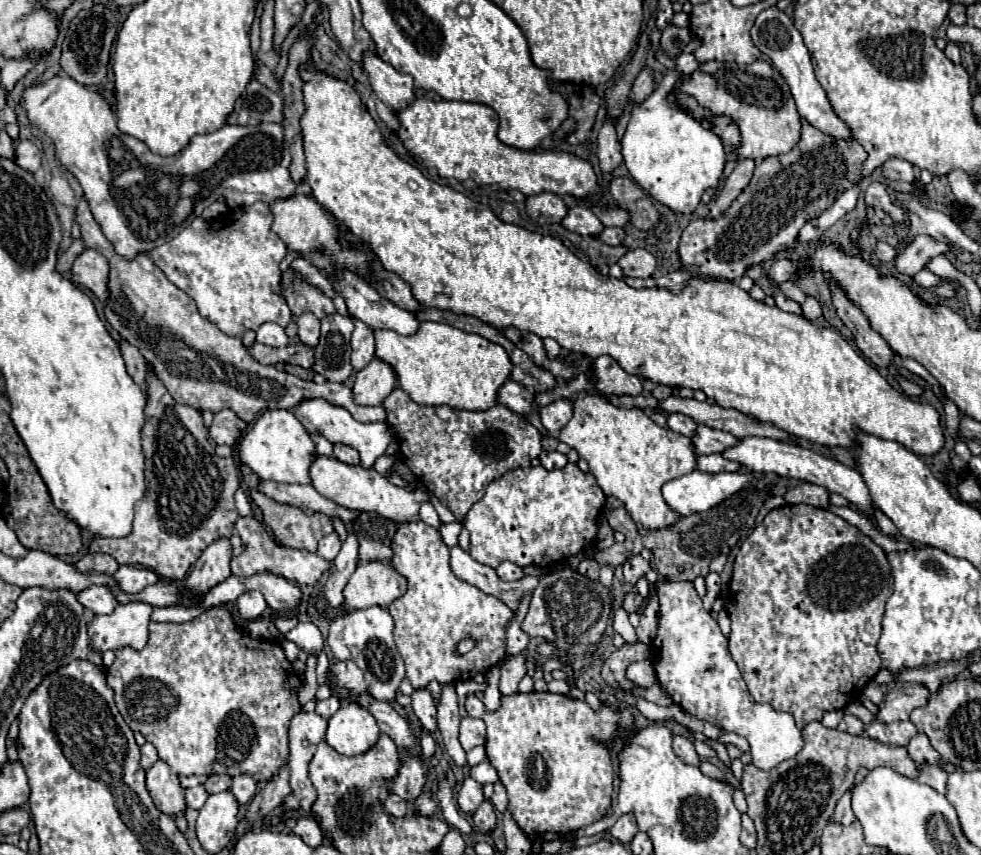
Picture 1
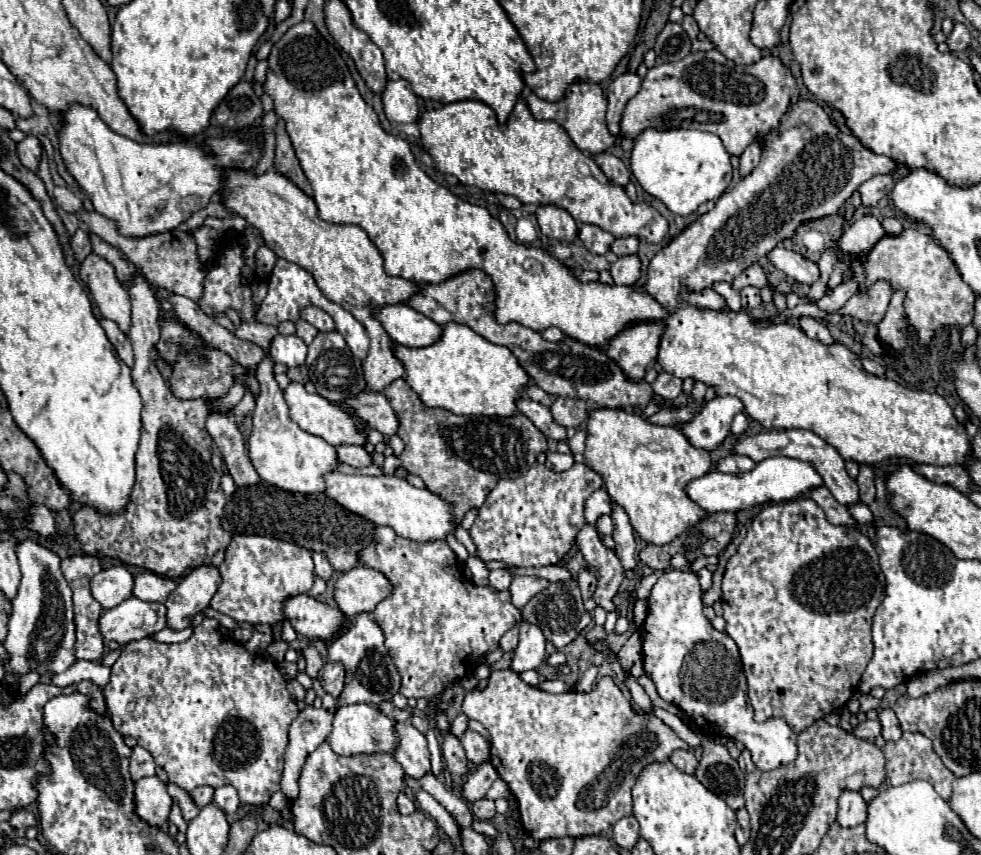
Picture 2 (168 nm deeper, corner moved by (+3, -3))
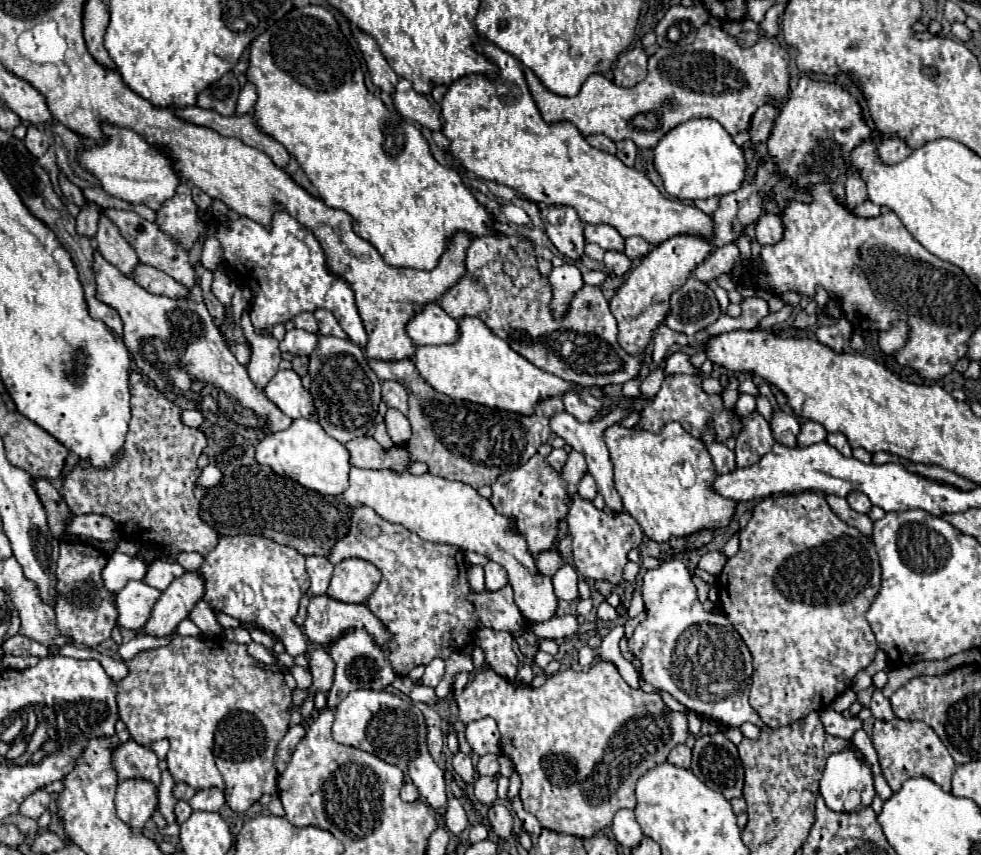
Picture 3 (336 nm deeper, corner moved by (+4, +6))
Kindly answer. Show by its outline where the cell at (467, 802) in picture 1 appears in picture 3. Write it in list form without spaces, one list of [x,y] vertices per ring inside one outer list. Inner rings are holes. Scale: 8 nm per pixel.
[[[483,755],[477,763],[479,775],[497,775],[499,773],[499,761],[497,755]]]

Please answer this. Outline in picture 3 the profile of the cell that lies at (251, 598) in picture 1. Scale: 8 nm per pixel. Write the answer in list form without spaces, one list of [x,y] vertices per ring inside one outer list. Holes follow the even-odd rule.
[[[263,535],[221,537],[217,547],[205,555],[199,575],[205,581],[205,601],[213,609],[225,611],[243,625],[253,625],[275,635],[291,657],[307,651],[307,641],[293,621],[299,601],[309,589],[309,575],[301,553]]]

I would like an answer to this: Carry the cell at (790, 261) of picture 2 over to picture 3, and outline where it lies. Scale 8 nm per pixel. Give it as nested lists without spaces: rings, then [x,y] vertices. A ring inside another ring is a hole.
[[[763,213],[755,221],[755,237],[761,245],[773,245],[781,239],[781,235],[783,235],[783,225],[781,225],[779,215]]]

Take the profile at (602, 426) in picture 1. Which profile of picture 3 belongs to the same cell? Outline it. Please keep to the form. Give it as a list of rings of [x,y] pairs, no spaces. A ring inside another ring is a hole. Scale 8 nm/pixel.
[[[667,423],[657,435],[611,425],[605,431],[605,443],[615,465],[615,489],[621,495],[623,507],[641,525],[649,539],[667,543],[671,537],[687,537],[703,529],[729,527],[737,503],[711,491],[711,479],[717,475],[711,455],[705,445],[691,437],[679,423]],[[685,461],[691,463],[697,473],[693,487],[681,487],[671,473],[675,463]]]

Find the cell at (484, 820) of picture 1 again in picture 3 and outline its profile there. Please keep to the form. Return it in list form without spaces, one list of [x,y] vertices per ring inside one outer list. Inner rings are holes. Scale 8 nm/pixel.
[[[479,777],[473,787],[473,793],[481,803],[493,805],[497,801],[497,777]]]

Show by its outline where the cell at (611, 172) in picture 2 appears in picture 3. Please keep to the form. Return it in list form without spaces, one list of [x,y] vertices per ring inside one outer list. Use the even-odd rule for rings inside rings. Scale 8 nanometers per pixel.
[[[589,135],[587,137],[587,143],[591,145],[591,147],[595,147],[595,149],[601,149],[601,151],[607,151],[607,153],[615,153],[617,149],[615,149],[615,143],[607,137],[607,135]]]

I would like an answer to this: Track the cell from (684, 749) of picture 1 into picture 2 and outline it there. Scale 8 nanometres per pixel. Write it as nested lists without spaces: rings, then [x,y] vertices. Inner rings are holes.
[[[676,750],[676,752],[672,752],[670,762],[672,762],[676,768],[680,768],[682,772],[688,772],[688,774],[694,774],[696,764],[698,764],[698,760],[694,758],[694,754],[692,754],[690,750]]]

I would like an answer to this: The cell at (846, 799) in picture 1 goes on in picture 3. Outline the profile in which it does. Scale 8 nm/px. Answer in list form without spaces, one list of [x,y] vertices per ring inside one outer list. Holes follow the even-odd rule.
[[[857,747],[833,753],[829,755],[827,765],[823,769],[819,791],[831,811],[847,813],[861,807],[869,807],[875,797],[871,765],[865,761],[863,753]],[[851,791],[857,791],[861,795],[861,803],[855,809],[845,807],[845,801],[849,799]]]

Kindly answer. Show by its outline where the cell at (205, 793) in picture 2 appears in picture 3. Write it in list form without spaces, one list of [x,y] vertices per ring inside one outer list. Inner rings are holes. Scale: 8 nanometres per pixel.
[[[175,783],[175,787],[173,787],[173,795],[175,795],[175,799],[189,801],[189,799],[191,799],[195,793],[197,793],[197,791],[195,791],[193,787],[185,785],[185,783]]]

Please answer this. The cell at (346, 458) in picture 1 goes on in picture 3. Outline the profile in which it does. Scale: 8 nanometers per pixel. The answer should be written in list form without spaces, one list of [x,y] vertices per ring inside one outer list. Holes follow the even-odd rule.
[[[357,437],[345,447],[351,453],[351,465],[359,469],[389,469],[403,473],[413,463],[405,447],[393,445],[391,449],[383,449],[373,437]]]

